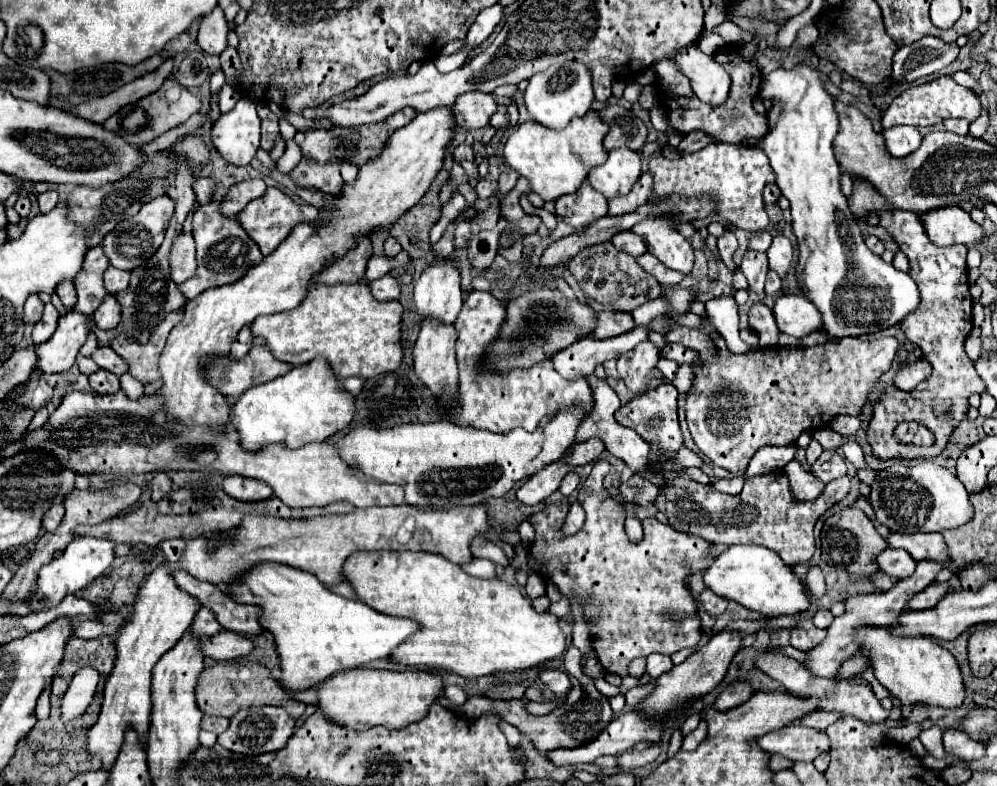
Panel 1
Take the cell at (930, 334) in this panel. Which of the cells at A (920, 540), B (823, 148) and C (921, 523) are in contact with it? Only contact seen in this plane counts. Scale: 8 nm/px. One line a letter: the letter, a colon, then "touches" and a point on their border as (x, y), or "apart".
A: apart
B: touches (919, 296)
C: touches (911, 458)

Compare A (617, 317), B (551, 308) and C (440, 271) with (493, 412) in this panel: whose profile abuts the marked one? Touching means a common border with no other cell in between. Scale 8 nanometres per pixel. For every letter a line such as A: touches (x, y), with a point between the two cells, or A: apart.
A: apart
B: touches (519, 367)
C: touches (460, 311)

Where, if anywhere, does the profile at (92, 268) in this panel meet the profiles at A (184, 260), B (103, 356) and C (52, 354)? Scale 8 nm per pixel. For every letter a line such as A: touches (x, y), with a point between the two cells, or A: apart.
A: apart
B: apart
C: touches (80, 312)

